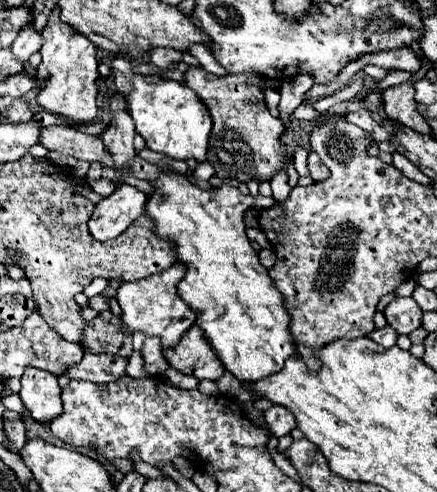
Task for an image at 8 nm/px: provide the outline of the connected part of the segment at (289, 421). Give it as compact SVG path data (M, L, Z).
M272 405L268 411L264 411L264 419L270 433L276 437L288 435L296 427L294 415L286 407L280 407L280 405Z

